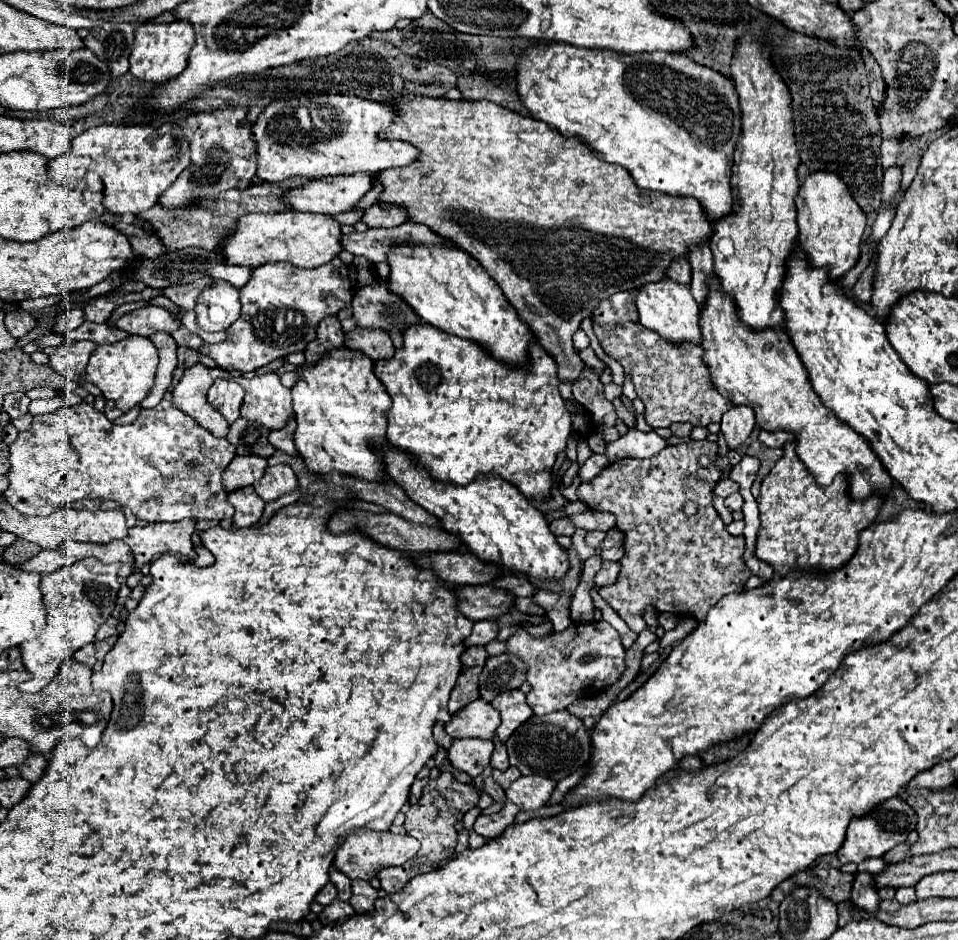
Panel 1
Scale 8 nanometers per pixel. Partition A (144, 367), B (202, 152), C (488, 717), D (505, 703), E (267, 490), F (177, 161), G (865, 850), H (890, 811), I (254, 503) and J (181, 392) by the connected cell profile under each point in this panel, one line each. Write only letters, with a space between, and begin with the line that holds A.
A
B
C
D
E
F
G H
I
J

